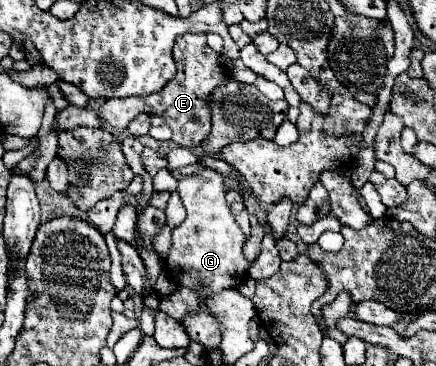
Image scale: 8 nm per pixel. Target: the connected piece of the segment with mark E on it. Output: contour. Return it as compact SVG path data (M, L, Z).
M189 33L189 35L177 37L177 41L173 45L173 59L177 63L177 75L161 91L157 91L153 95L125 97L125 99L119 99L119 97L105 99L99 105L101 121L109 123L113 129L125 129L137 113L159 115L171 127L171 131L173 131L171 141L173 143L177 143L179 147L189 147L189 149L199 147L201 141L209 135L209 129L211 129L207 97L217 85L223 85L229 79L225 73L221 73L219 53L215 53L213 49L207 47L205 37L207 37L205 33L195 33L195 35Z

